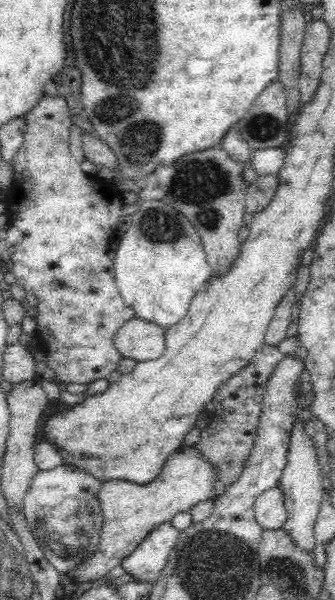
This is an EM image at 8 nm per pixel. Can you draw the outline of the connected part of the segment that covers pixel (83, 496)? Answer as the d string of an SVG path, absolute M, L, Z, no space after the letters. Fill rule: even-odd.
M62 463L54 469L38 471L24 497L23 513L28 527L46 561L62 577L68 576L95 554L104 524L102 507L97 497L102 483L85 468Z

